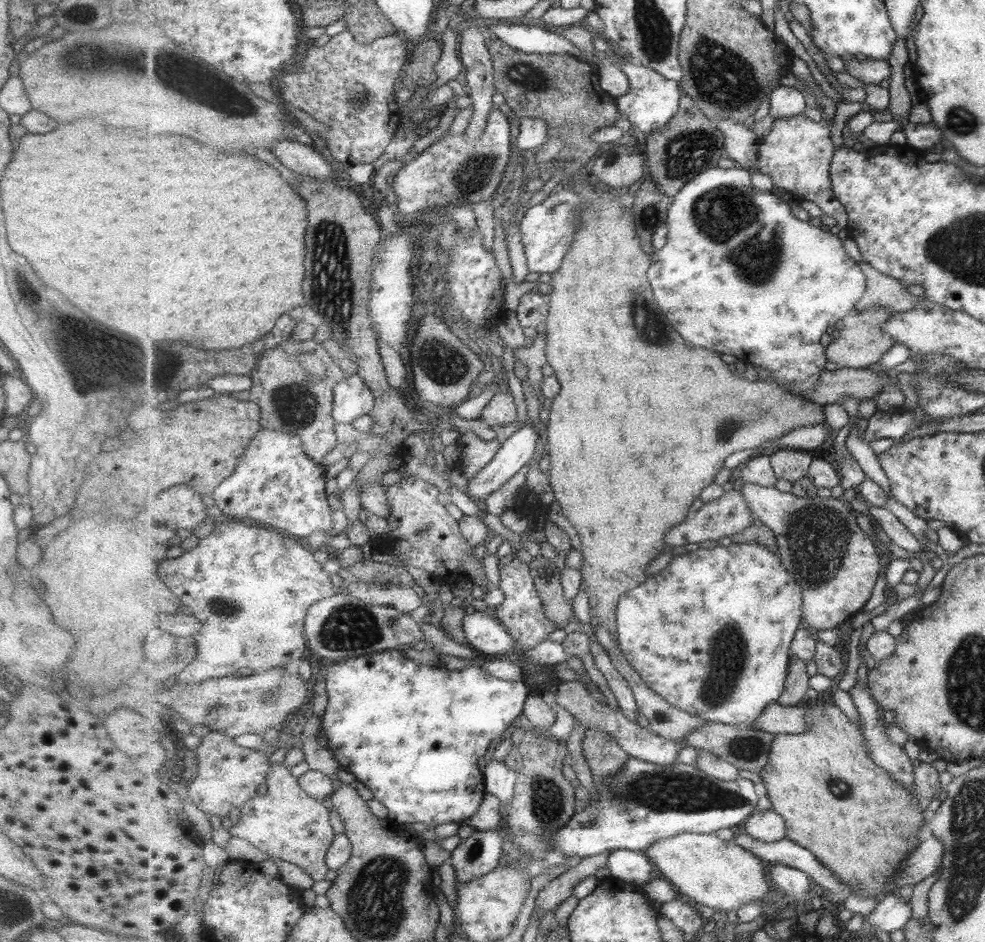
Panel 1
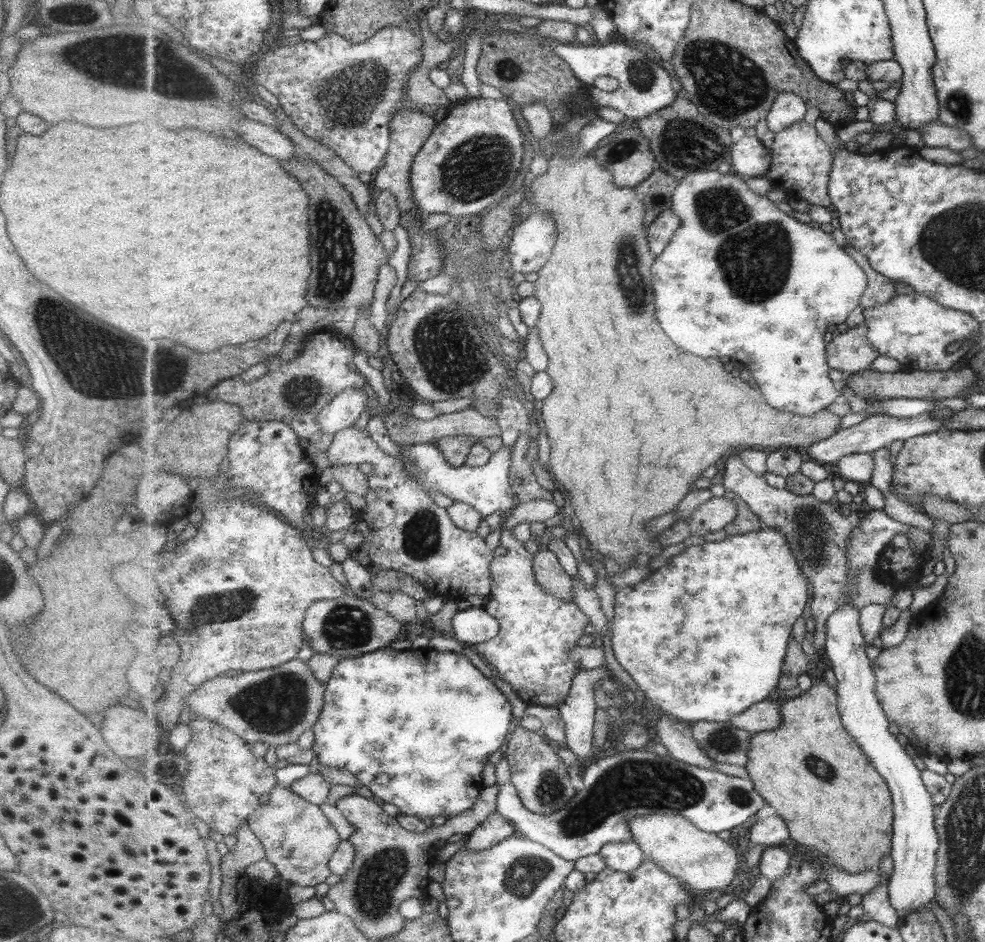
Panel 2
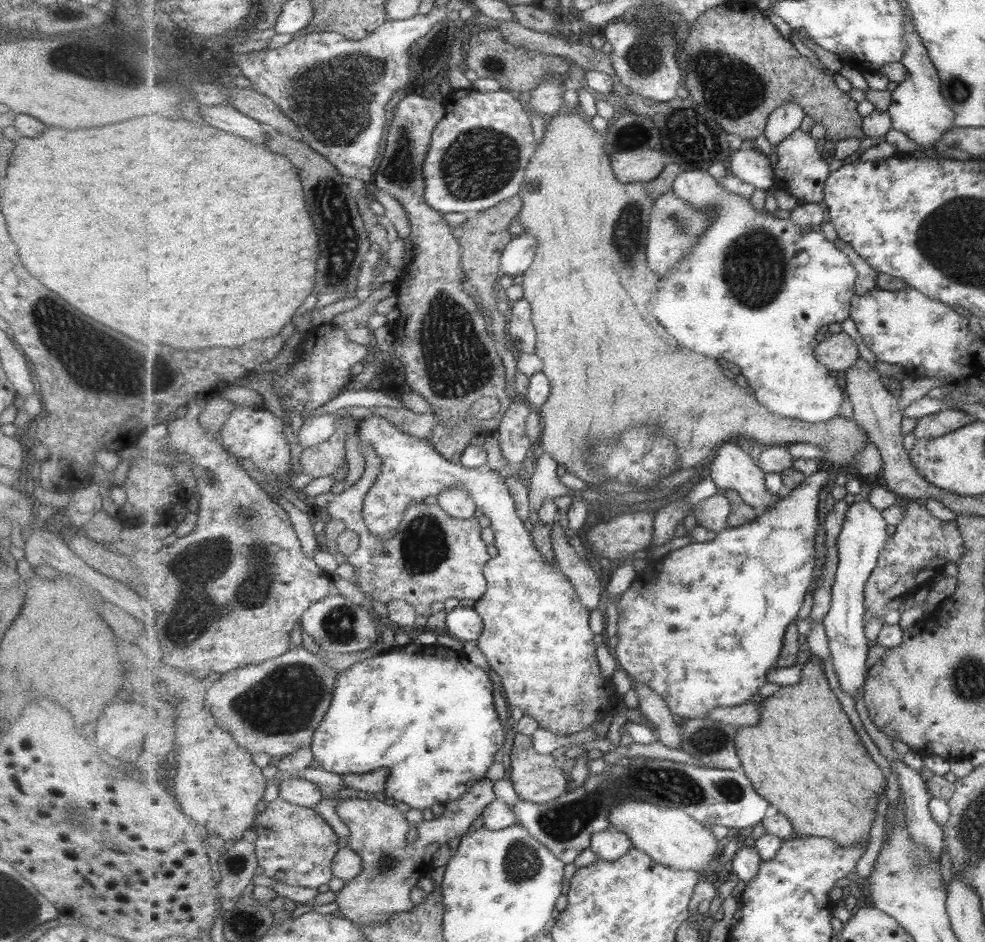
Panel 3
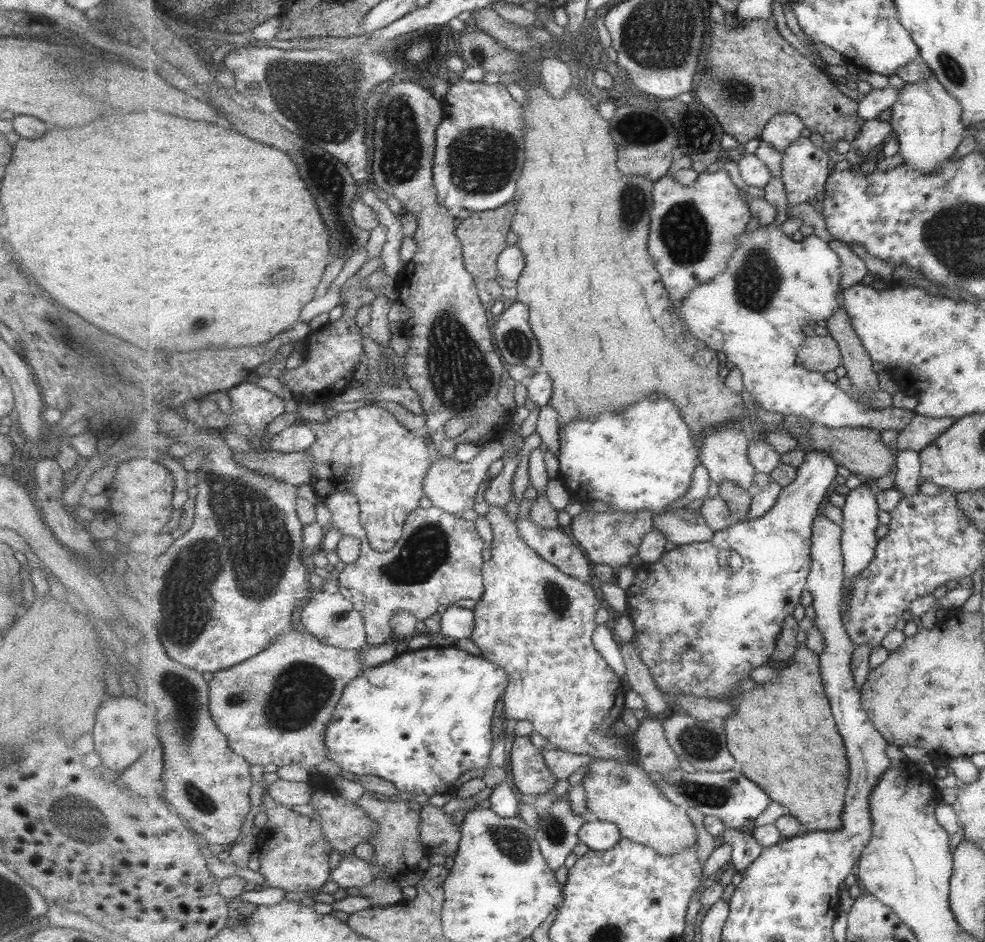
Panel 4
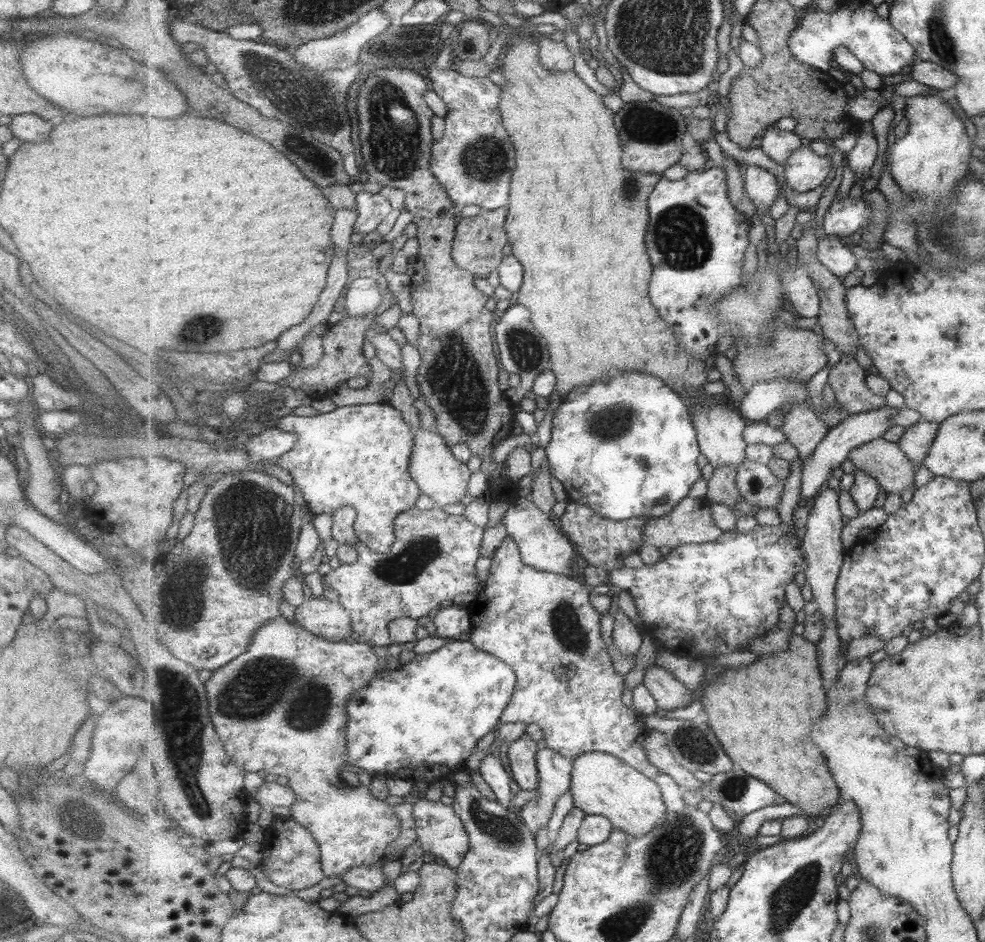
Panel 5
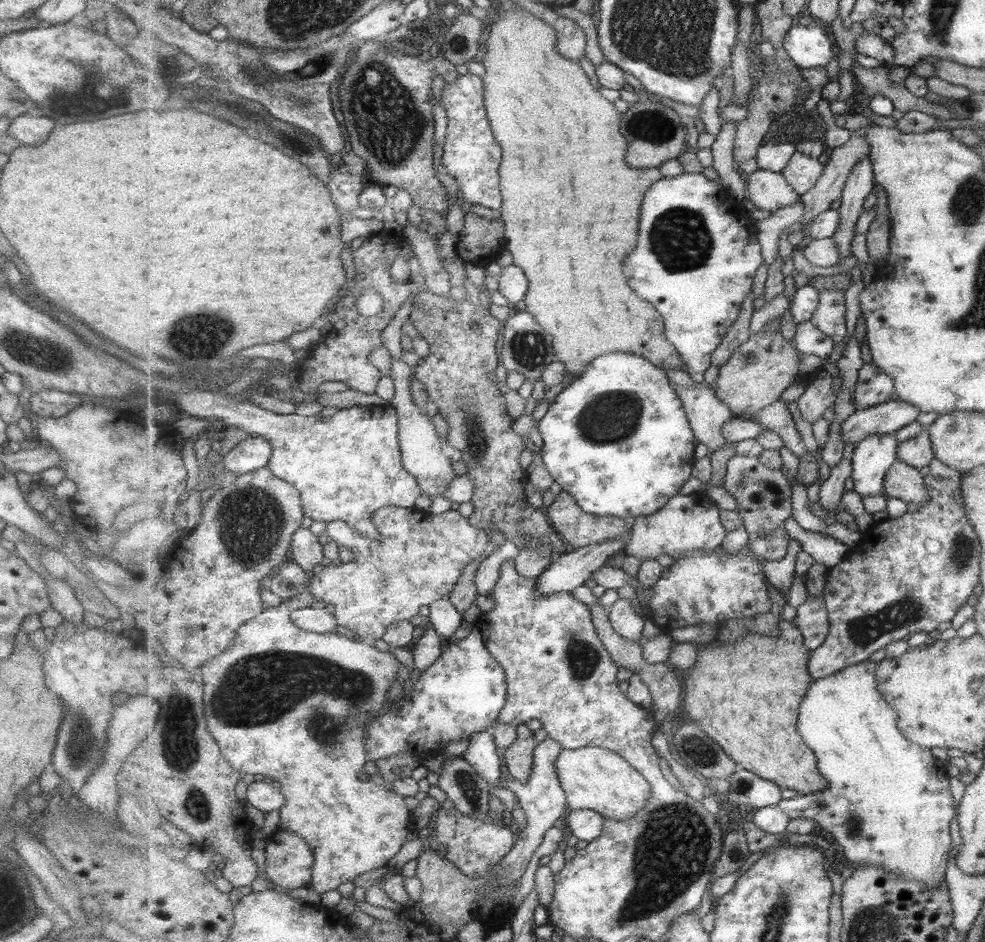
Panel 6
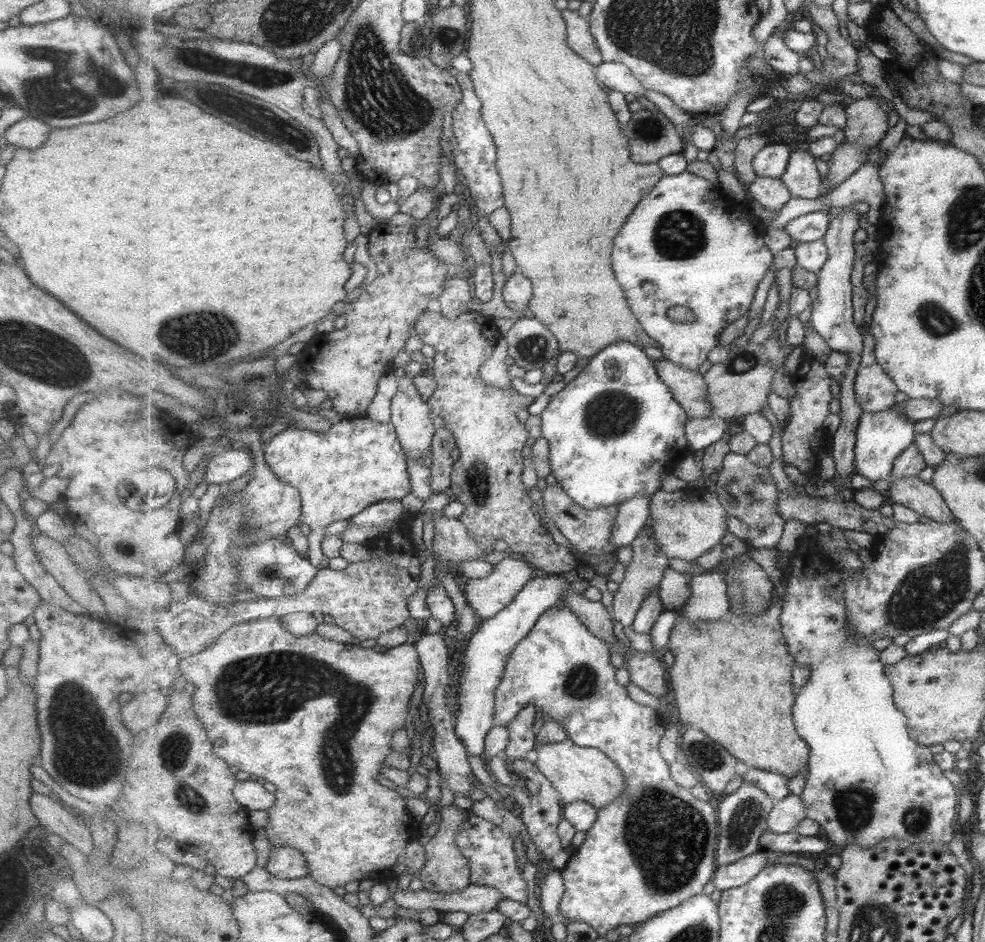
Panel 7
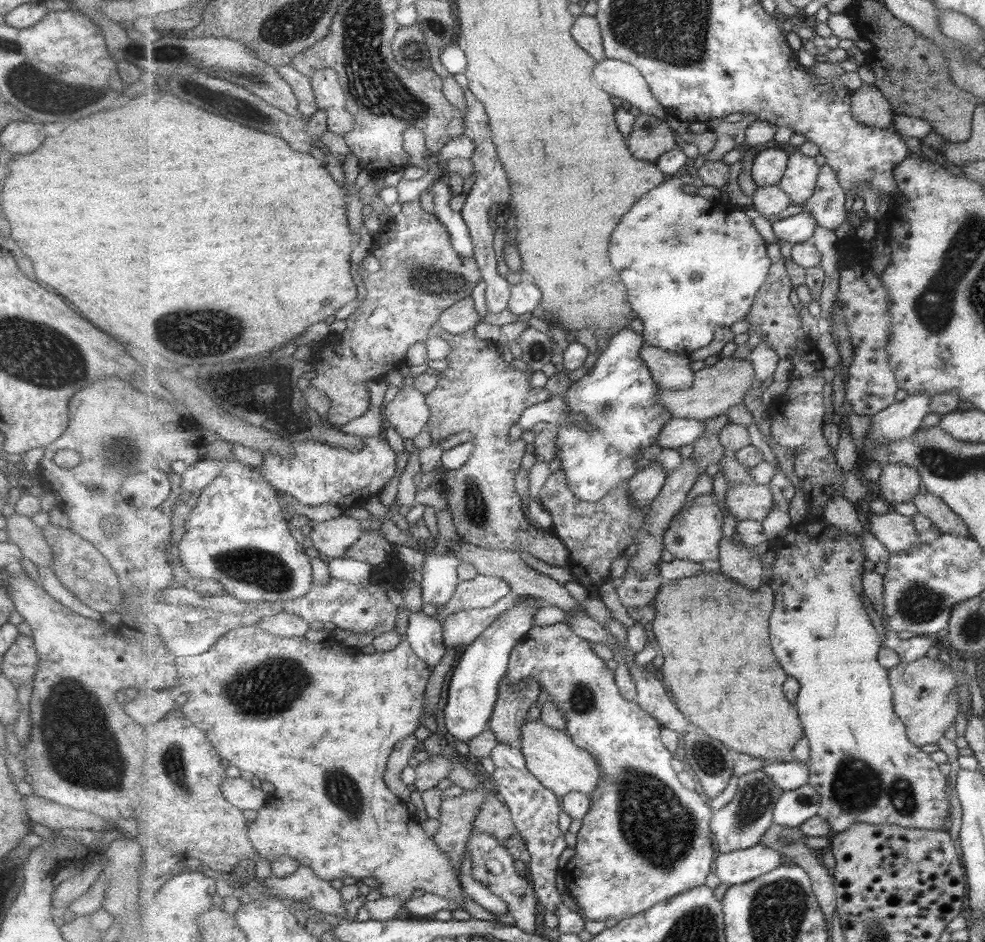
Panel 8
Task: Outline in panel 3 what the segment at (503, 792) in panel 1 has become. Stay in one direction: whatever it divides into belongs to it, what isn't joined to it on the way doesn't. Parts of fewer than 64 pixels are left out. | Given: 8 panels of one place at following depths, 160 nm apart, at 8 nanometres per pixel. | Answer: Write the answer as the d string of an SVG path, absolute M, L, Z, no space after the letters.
M633 757L607 767L601 774L590 777L581 788L567 791L559 799L534 803L519 798L512 807L518 822L568 865L590 848L595 832L612 828L609 816L623 799L629 797L638 801L649 800L661 808L682 809L705 827L719 825L741 831L762 823L772 807L745 773L642 757Z

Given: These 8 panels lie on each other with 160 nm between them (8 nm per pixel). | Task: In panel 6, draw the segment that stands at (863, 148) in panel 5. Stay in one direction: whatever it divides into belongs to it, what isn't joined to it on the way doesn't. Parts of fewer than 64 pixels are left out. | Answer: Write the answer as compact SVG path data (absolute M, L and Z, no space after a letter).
M866 156L860 162L849 177L846 184L843 197L841 197L842 205L838 208L841 213L841 228L832 237L841 252L841 260L853 255L853 240L855 240L855 228L857 222L863 213L865 206L865 198L873 192L876 186L875 177L873 175L873 164Z

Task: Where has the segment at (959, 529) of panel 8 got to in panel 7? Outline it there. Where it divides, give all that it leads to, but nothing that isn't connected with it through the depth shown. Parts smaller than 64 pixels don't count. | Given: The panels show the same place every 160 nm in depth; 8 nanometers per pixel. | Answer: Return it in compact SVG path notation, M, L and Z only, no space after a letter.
M917 477L897 479L890 485L891 498L918 512L925 520L953 522L954 516L940 489Z

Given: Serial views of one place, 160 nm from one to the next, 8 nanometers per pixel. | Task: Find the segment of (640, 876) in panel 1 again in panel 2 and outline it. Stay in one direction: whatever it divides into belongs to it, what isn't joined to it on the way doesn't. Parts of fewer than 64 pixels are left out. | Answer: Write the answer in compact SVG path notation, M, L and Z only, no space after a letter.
M633 840L607 843L598 853L606 860L607 867L623 872L631 872L645 860L642 848Z

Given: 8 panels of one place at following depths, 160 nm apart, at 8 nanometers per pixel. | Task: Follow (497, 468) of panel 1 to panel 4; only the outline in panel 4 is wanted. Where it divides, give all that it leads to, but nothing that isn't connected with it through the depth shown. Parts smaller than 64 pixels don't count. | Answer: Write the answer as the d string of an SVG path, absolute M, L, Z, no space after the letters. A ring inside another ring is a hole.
M386 404L365 405L338 413L326 423L301 420L318 436L308 448L314 460L310 486L319 502L336 492L352 492L360 503L360 521L377 552L389 552L403 534L407 516L426 496L423 480L433 458L427 450L424 433L412 431L387 408ZM490 505L490 511L487 512L488 519L491 521L494 530L494 540L492 543L492 557L489 562L484 564L484 585L485 592L474 608L475 628L472 632L472 642L480 649L481 655L487 660L493 661L495 664L501 665L505 672L509 674L509 687L504 695L504 713L505 719L516 721L527 720L534 725L534 731L540 732L542 736L553 744L557 750L563 750L577 755L591 755L595 759L615 760L621 763L634 763L637 750L633 748L633 741L627 740L626 737L609 736L611 728L615 726L615 722L622 718L623 710L626 709L625 702L628 690L624 687L623 678L619 677L617 672L609 666L609 663L603 658L603 655L595 646L593 635L595 628L598 627L597 618L598 610L605 606L605 601L601 598L598 590L591 589L588 582L577 580L568 573L563 572L554 564L540 557L540 553L536 549L531 548L520 535L520 529L517 528L517 517L513 517L506 512L506 507Z

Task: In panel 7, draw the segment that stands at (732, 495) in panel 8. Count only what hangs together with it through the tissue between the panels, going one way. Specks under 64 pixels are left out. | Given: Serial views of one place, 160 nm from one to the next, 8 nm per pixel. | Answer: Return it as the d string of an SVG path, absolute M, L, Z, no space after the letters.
M779 491L776 500L776 509L778 513L785 520L799 520L804 523L825 522L829 523L832 527L839 527L845 530L857 530L859 532L868 533L873 535L885 535L891 532L898 526L898 520L892 515L890 517L883 516L881 512L876 510L869 510L861 506L855 500L843 500L843 498L825 498L819 499L807 494L796 495L791 494L789 491Z

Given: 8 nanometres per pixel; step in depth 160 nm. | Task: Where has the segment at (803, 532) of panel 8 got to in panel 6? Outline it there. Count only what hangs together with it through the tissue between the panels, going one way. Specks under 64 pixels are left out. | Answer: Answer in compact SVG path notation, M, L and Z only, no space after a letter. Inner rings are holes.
M807 592L806 601L796 608L794 623L801 629L808 649L818 649L830 633L830 619L824 592L814 596ZM870 659L864 660L859 664L844 668L842 672L827 676L824 679L813 681L812 687L809 688L809 694L805 695L805 702L801 704L800 722L798 729L805 743L816 753L818 768L823 776L828 778L828 789L817 793L794 796L791 800L783 799L777 808L781 808L789 818L793 819L812 819L815 820L826 832L833 836L834 840L842 846L845 857L853 866L859 865L876 865L877 868L883 867L886 871L897 873L910 881L921 881L926 887L938 887L942 880L945 879L946 870L949 862L949 822L955 814L953 798L949 792L949 775L946 774L946 762L935 758L929 748L915 744L904 736L899 728L901 716L897 710L889 705L881 694L877 686L877 670L880 662L874 662Z

